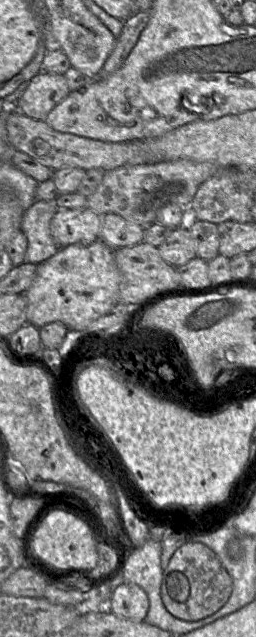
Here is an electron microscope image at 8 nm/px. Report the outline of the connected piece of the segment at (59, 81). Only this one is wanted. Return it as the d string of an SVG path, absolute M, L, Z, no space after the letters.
M42 70L28 83L28 87L16 103L16 109L35 119L45 120L50 111L70 94L64 74Z

